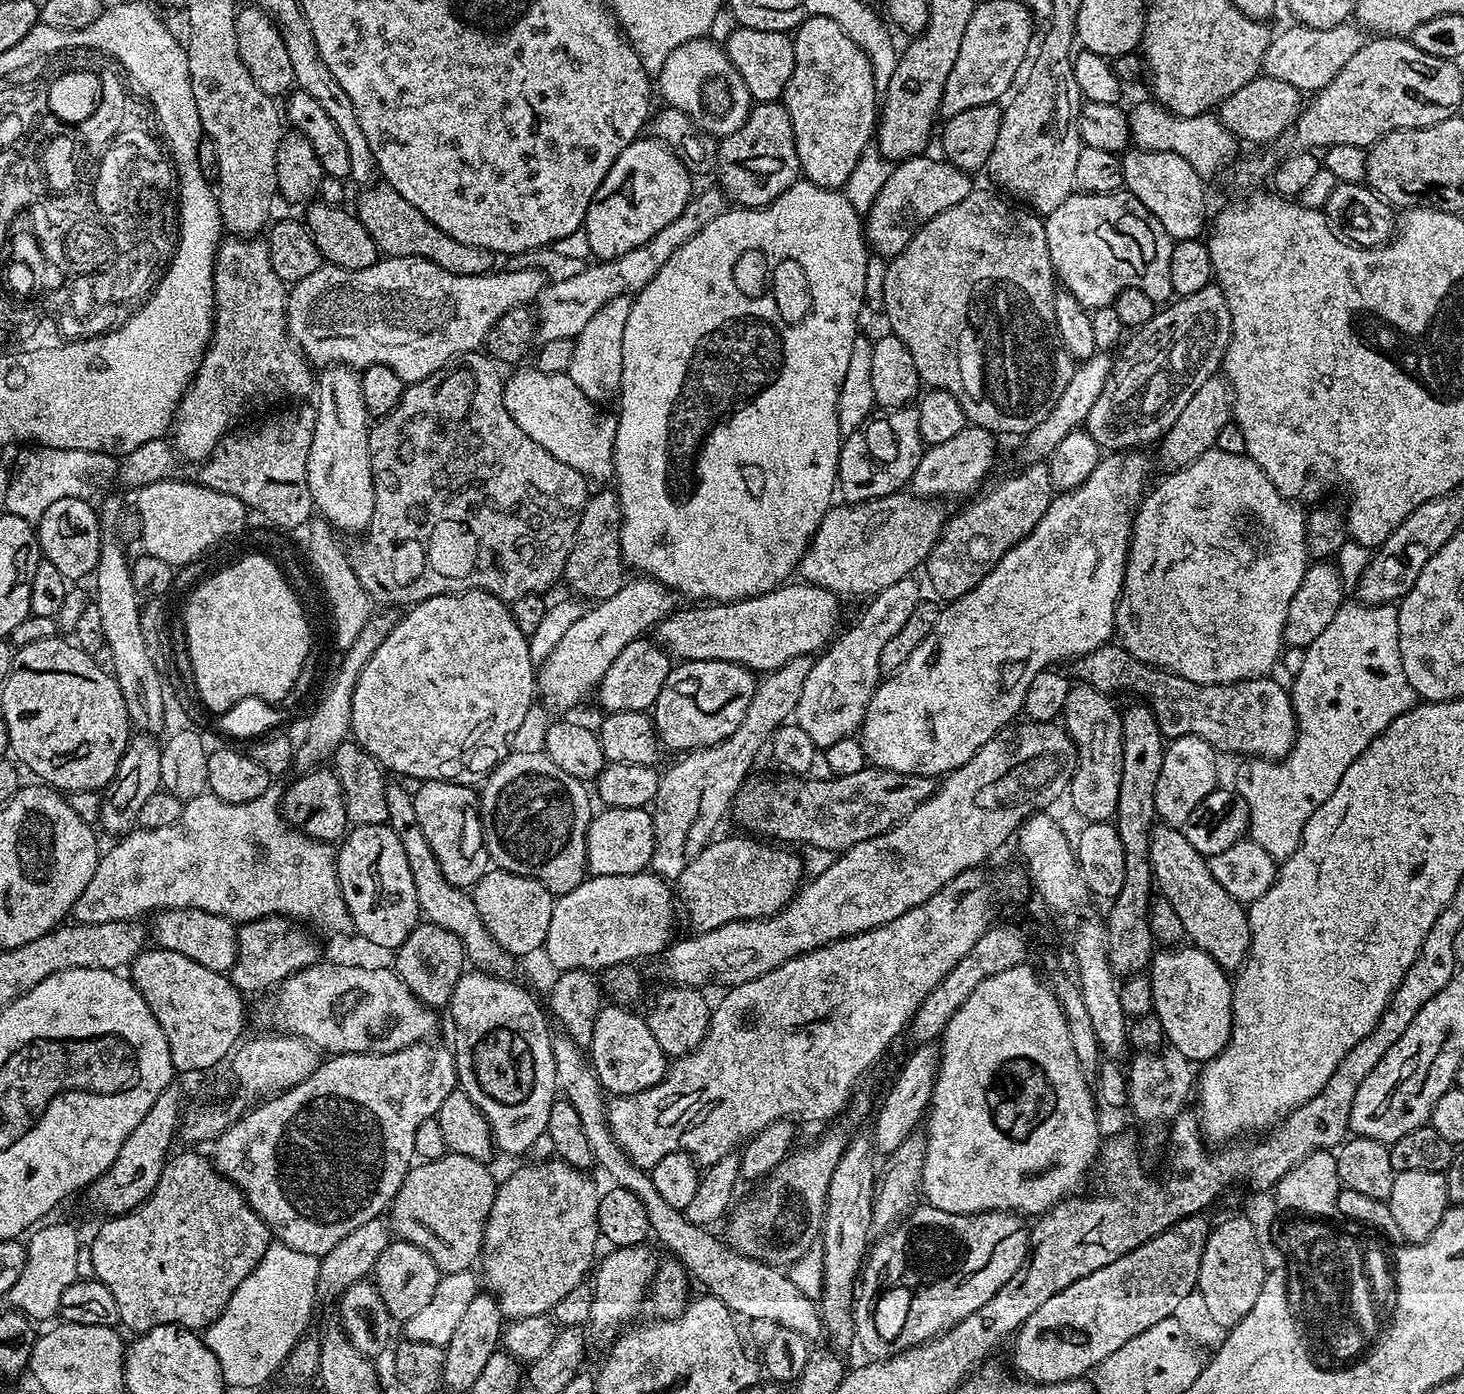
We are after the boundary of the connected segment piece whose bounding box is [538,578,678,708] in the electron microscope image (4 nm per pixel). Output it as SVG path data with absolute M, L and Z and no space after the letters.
M651 578L629 579L614 594L614 598L599 601L589 610L581 611L578 622L562 634L558 646L538 668L538 696L552 708L570 708L587 694L590 688L595 689L600 680L610 670L614 658L630 646L630 642L641 639L647 630L655 629L662 620L667 620L671 612L677 611L677 593L665 584L659 584Z

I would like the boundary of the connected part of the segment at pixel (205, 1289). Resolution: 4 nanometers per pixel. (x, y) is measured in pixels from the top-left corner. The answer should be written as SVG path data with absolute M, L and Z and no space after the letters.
M184 1150L188 1152L177 1151L169 1155L164 1161L164 1169L154 1186L154 1190L146 1199L138 1205L133 1212L127 1212L121 1216L113 1216L105 1219L105 1224L96 1232L96 1237L92 1240L92 1268L95 1279L100 1280L114 1294L114 1302L118 1302L118 1314L120 1315L120 1324L128 1327L132 1334L143 1334L150 1331L154 1326L159 1324L179 1324L184 1330L203 1330L209 1324L213 1324L222 1314L222 1310L230 1302L234 1290L247 1276L258 1266L262 1254L266 1254L269 1244L273 1243L274 1237L269 1232L266 1222L258 1218L256 1211L246 1202L242 1190L234 1186L225 1178L216 1165L212 1163L207 1155L199 1156L199 1151Z

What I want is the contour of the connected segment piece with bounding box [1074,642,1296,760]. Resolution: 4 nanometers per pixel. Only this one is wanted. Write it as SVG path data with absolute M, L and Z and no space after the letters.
M1109 642L1079 657L1075 661L1076 680L1091 684L1099 692L1117 694L1116 692L1137 692L1139 699L1151 708L1156 715L1160 732L1165 738L1178 736L1197 736L1216 749L1217 753L1237 752L1240 758L1259 758L1262 760L1282 760L1292 749L1296 740L1296 715L1292 709L1292 697L1289 689L1268 676L1260 676L1257 680L1240 680L1236 684L1199 684L1190 682L1163 668L1154 668L1151 664L1143 664L1135 660L1119 643Z

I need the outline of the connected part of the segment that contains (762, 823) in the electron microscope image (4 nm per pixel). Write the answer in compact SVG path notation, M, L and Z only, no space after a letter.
M865 766L856 774L827 778L828 780L808 780L812 778L797 778L792 774L785 777L785 780L771 780L768 776L749 775L732 800L731 815L736 815L737 822L742 827L749 828L744 829L749 833L759 834L776 842L801 840L801 845L821 847L822 850L835 854L858 846L858 842L866 842L871 836L889 832L894 825L906 819L919 804L926 802L926 798L930 798L938 787L933 777L891 772L875 766Z

